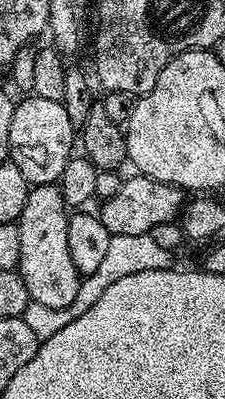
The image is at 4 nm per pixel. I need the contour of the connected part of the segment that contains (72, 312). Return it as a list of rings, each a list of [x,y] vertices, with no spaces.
[[[149,234],[111,236],[108,251],[100,261],[100,267],[91,276],[81,277],[78,293],[71,304],[63,308],[53,308],[32,302],[24,310],[22,320],[28,322],[32,334],[36,334],[39,342],[52,338],[52,334],[64,330],[68,322],[76,322],[76,318],[80,318],[80,314],[85,314],[101,298],[104,290],[108,290],[108,286],[113,286],[115,282],[120,282],[120,278],[128,278],[128,274],[144,274],[144,270],[164,270],[171,267],[170,260],[172,260],[172,254],[168,250],[163,250]]]

